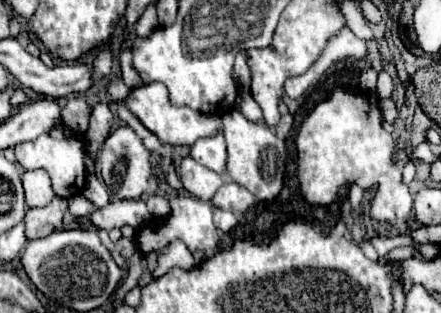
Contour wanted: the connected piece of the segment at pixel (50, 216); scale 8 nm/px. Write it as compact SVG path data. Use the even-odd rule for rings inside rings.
M58 196L48 206L30 208L24 218L26 238L36 240L36 238L44 238L44 236L52 234L56 228L62 226L62 216L64 216L66 208L68 208L68 200L58 198Z

